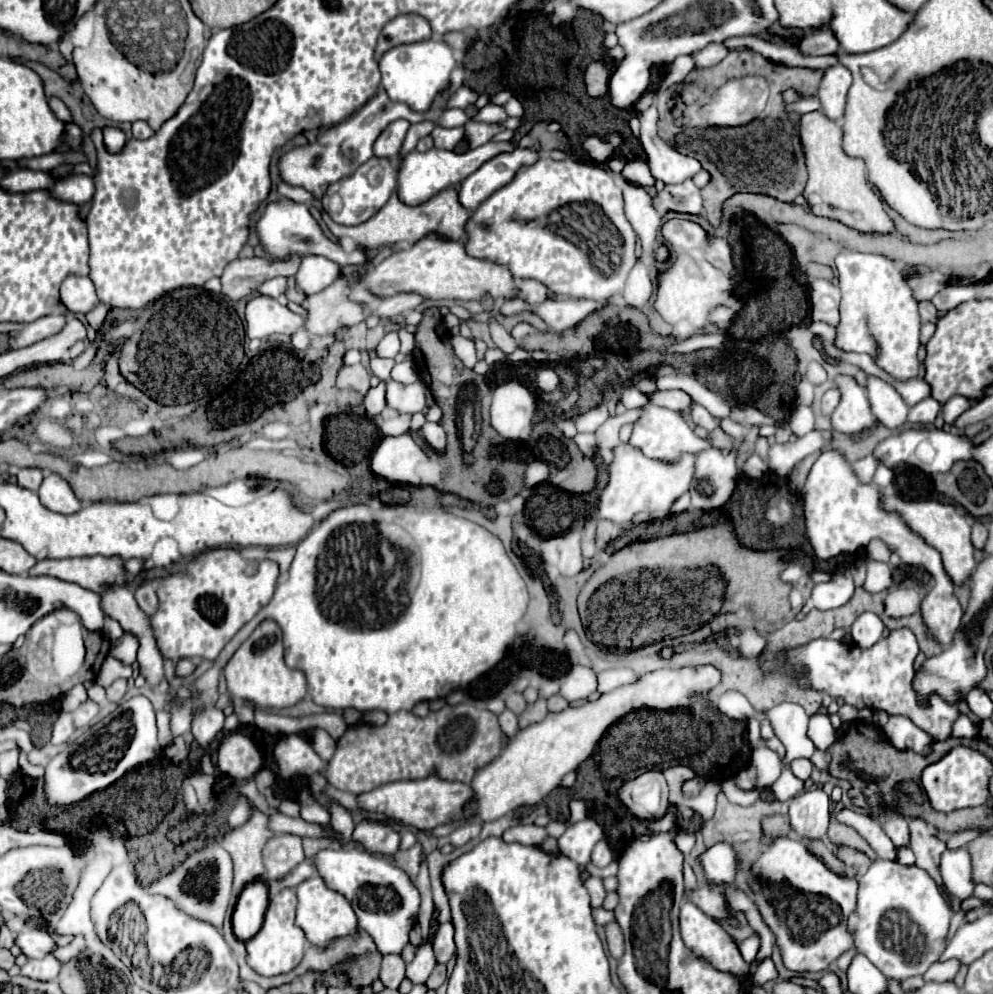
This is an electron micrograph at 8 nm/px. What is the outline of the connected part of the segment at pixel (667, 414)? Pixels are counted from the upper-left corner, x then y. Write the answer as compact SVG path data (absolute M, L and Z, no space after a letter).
M651 403L645 407L643 415L637 419L629 443L633 447L641 449L641 453L645 453L645 457L657 459L657 461L669 461L669 463L677 461L677 457L681 457L683 453L695 453L695 451L707 449L707 443L693 433L693 429L683 421L683 417L679 413L665 409L665 407L651 405Z

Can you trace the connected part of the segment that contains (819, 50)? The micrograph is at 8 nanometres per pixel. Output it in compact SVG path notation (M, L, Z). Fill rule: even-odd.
M821 29L821 31L805 31L805 37L799 45L799 49L805 55L831 55L831 53L839 53L841 45L837 45L837 37L833 37L833 33L829 33L829 29Z

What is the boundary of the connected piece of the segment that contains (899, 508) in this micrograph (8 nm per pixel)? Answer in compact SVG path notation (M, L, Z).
M893 495L883 497L883 507L887 511L897 511L915 533L919 533L931 547L941 553L943 567L957 587L971 579L977 561L973 557L975 547L971 543L971 525L967 523L967 517L963 513L957 513L951 505L943 505L939 501L903 501Z

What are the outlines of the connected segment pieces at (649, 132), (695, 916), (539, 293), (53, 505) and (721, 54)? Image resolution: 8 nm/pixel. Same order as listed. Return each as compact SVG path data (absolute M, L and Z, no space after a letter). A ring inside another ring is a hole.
M649 107L645 113L639 115L641 121L641 145L645 153L649 155L649 171L655 179L663 183L681 183L687 177L691 179L697 171L701 171L701 165L695 157L681 155L671 145L667 145L659 133L657 133L657 109Z
M685 903L679 913L679 927L681 937L689 949L693 949L695 955L709 959L717 969L733 973L733 975L749 975L749 963L741 959L741 953L733 941L731 935L727 935L711 917L707 917L695 903Z
M517 279L517 287L521 291L521 297L525 297L533 305L539 305L541 301L549 299L549 289L545 289L545 285L541 285L541 281Z
M49 473L43 479L41 487L37 489L37 497L47 509L57 513L75 513L81 507L81 501L73 495L69 483L55 473Z
M719 43L707 45L695 55L695 67L713 67L721 63L727 55L729 55L729 49L725 45L719 45Z

